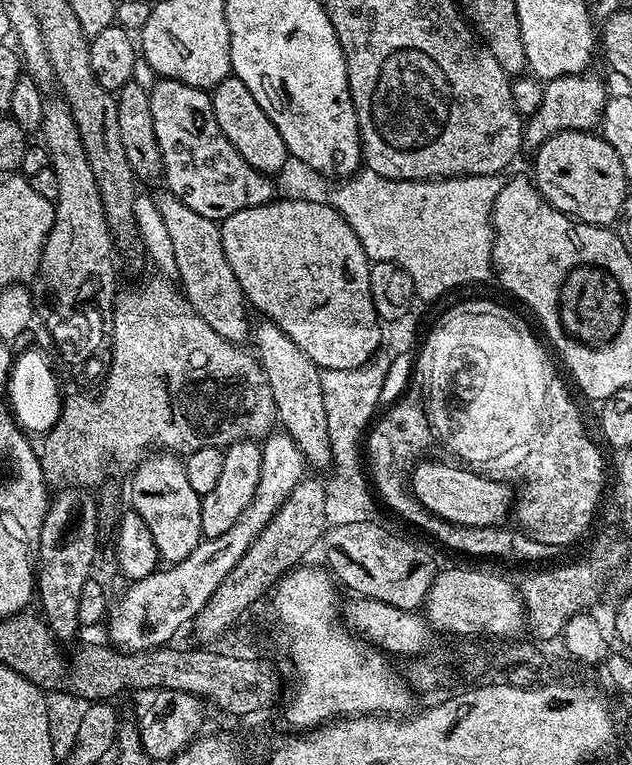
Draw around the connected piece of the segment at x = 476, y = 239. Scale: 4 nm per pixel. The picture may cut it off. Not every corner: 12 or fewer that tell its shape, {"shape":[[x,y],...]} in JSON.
{"shape":[[367,170],[330,203],[421,301],[493,279],[502,180]]}

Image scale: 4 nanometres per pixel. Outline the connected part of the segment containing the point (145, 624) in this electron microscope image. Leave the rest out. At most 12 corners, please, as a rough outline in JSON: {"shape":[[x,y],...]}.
{"shape":[[283,430],[262,441],[238,522],[133,580],[106,617],[111,647],[163,648],[193,623],[305,479]]}

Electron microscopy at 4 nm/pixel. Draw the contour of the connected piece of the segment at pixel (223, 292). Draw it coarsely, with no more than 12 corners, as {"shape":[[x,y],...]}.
{"shape":[[167,190],[154,199],[179,287],[211,329],[243,345],[250,305],[220,224]]}

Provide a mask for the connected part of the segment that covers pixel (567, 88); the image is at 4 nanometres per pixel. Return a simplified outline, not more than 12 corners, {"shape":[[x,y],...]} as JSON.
{"shape":[[593,74],[543,85],[524,124],[535,150],[559,132],[590,132],[609,89]]}

